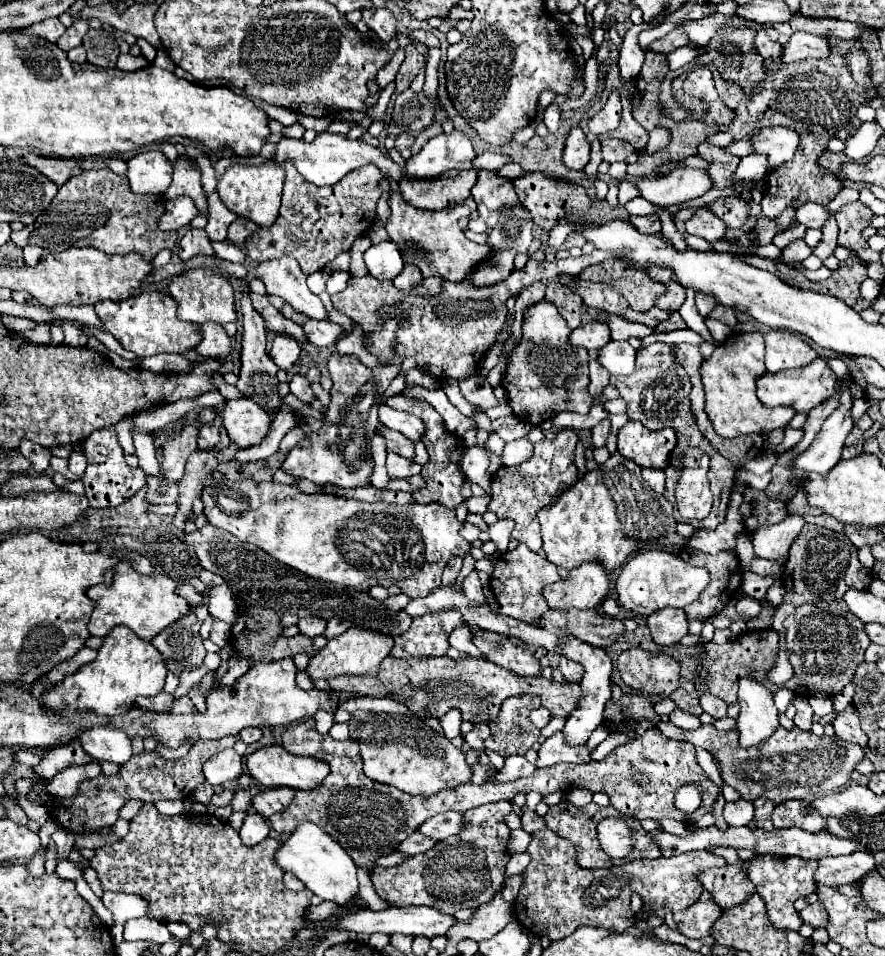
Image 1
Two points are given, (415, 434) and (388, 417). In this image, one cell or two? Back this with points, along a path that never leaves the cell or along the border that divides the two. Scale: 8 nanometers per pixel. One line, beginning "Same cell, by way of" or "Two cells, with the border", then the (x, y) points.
Same cell, by way of (401, 425)

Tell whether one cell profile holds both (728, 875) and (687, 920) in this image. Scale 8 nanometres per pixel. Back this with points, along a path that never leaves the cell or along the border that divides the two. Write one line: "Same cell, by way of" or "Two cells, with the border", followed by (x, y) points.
Two cells, with the border (702, 891), (709, 892), (710, 897), (713, 897), (713, 900), (722, 909)

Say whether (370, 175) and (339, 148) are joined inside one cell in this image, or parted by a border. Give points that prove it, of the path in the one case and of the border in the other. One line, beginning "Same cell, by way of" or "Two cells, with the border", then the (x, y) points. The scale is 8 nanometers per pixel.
Two cells, with the border (323, 187), (337, 184), (349, 172), (370, 163), (374, 163), (374, 165), (381, 169), (385, 179)

